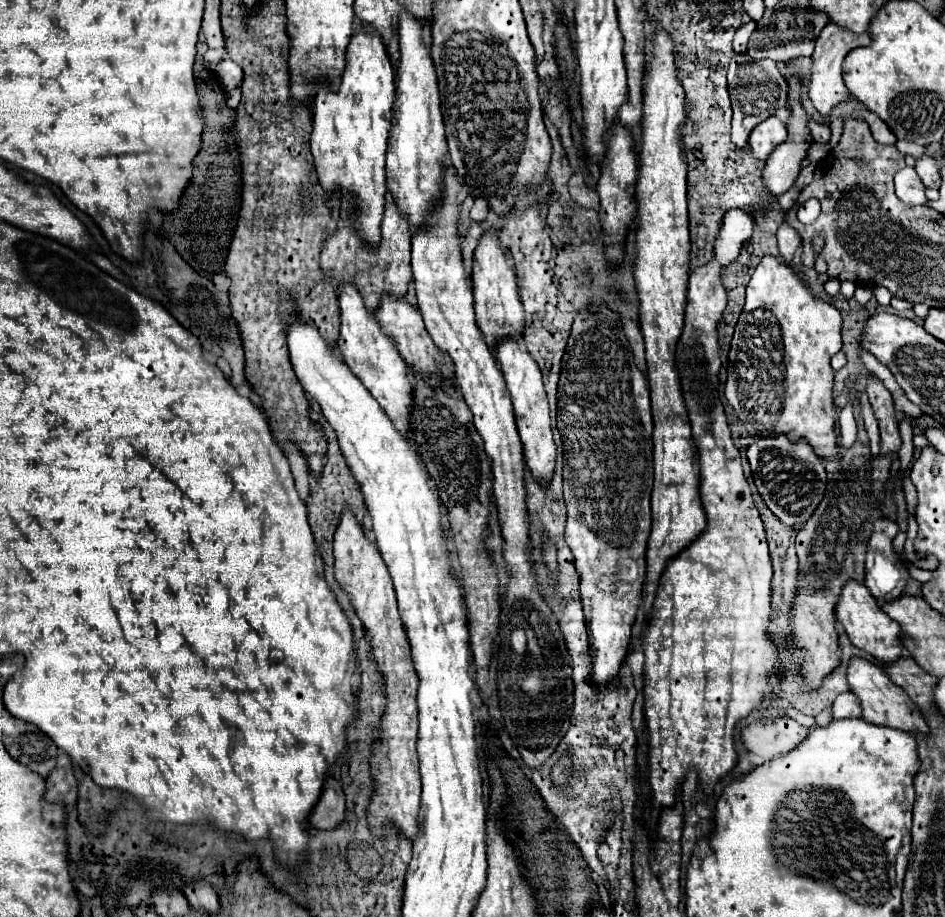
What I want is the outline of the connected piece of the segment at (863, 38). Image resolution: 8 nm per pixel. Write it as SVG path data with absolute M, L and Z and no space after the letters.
M830 21L822 35L818 37L816 41L816 49L812 53L812 83L810 83L810 99L814 103L814 107L826 117L830 113L830 109L834 105L838 105L840 101L846 99L848 95L848 89L842 81L842 61L846 57L848 51L852 51L854 47L860 47L860 45L870 45L872 43L872 37L870 33L854 33L854 31L844 31L844 27L836 25L834 21Z

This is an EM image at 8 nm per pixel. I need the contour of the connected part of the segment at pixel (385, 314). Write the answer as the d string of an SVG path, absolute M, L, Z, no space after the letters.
M382 295L380 299L380 307L376 309L376 319L378 323L382 323L382 331L388 333L396 345L400 355L404 357L406 363L410 363L416 371L420 373L432 373L436 375L448 375L450 379L454 379L454 363L450 363L450 355L446 355L446 351L438 351L438 347L434 345L434 341L430 339L422 315L418 311L418 307L410 305L406 301L406 297L394 297L394 295Z

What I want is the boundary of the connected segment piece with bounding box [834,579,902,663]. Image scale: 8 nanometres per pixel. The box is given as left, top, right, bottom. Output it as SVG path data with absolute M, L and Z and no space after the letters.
M848 579L844 583L840 599L838 599L836 609L834 609L834 615L844 625L850 641L856 647L864 649L866 653L874 655L876 659L888 663L888 661L894 661L902 655L902 647L900 647L900 641L898 641L898 633L900 633L898 623L894 623L886 613L880 611L878 601L870 595L870 591L862 583L858 583L854 579Z

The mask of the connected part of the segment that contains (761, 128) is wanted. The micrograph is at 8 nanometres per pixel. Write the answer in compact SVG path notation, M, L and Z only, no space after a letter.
M768 117L758 127L752 129L748 145L756 159L766 161L768 155L774 151L774 147L786 141L786 135L788 135L786 125L778 117Z

